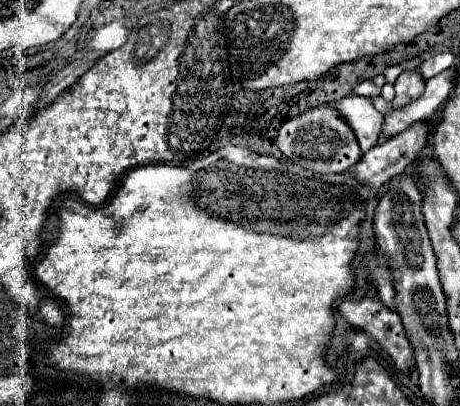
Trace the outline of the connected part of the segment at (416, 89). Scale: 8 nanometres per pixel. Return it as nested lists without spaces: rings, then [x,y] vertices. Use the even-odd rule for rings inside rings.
[[[418,68],[414,70],[404,70],[396,84],[394,84],[394,90],[396,90],[396,98],[392,100],[392,104],[406,104],[406,100],[414,100],[414,96],[420,96],[422,94],[422,88],[424,88],[424,78],[422,74],[418,72]]]

